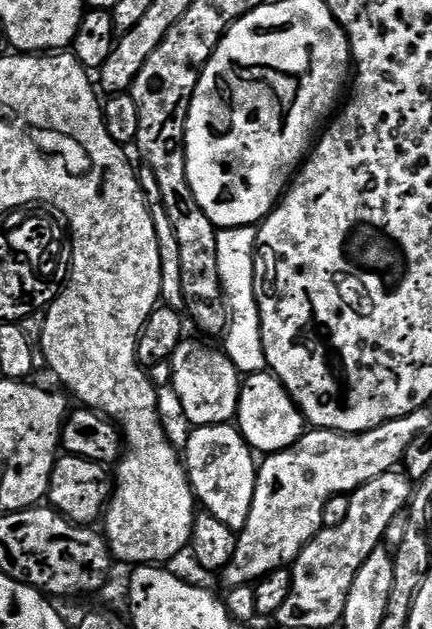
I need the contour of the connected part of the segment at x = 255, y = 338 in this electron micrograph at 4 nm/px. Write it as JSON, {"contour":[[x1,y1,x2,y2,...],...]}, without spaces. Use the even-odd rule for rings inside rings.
{"contour":[[255,226,219,230,217,236,217,272,223,285,223,295,227,297,229,315,227,329,221,338,221,350,243,376,267,370,261,344,261,312,255,295,255,252,258,245,259,231]]}

